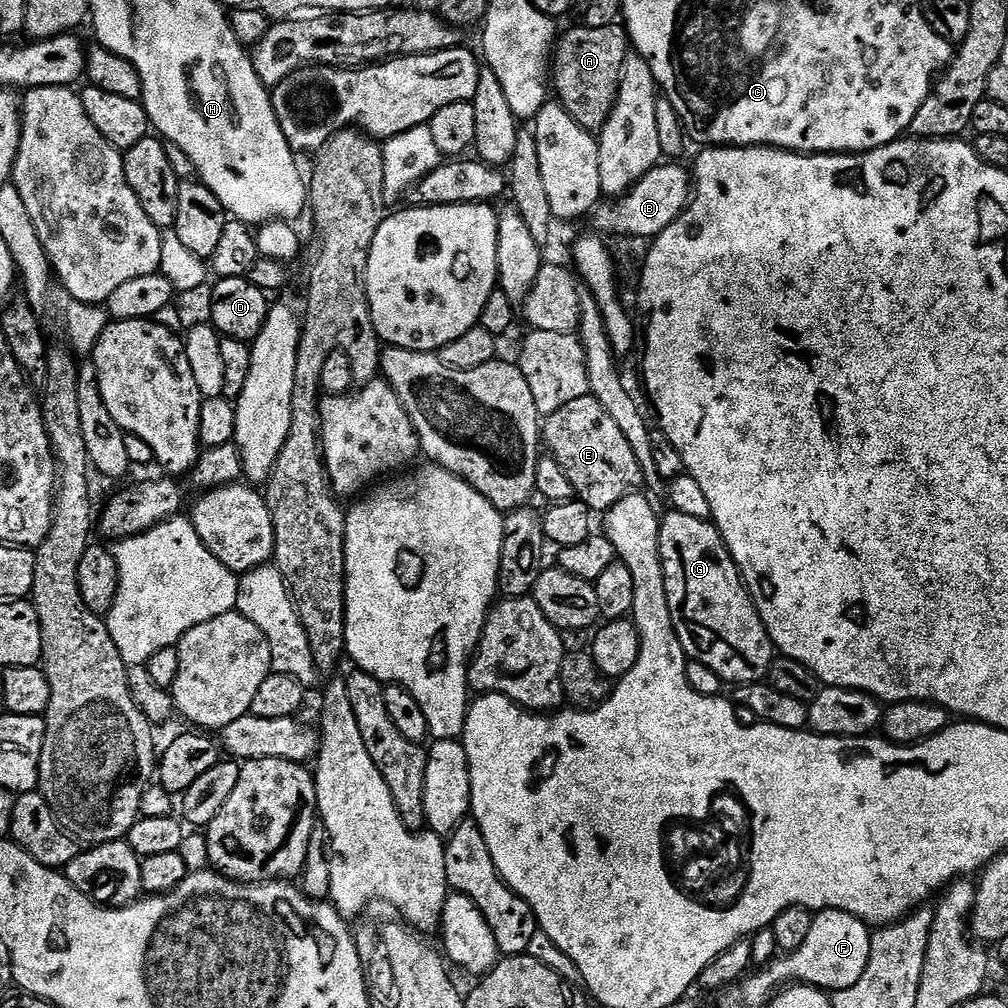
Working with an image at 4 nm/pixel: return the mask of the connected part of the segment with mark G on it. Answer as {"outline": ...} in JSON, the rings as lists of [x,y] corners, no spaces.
{"outline":[[[675,510],[669,511],[669,513],[669,516],[665,515],[660,521],[660,557],[662,558],[664,577],[666,578],[666,594],[670,602],[670,614],[674,618],[674,630],[682,642],[684,652],[689,658],[695,658],[708,666],[710,670],[716,671],[722,681],[727,682],[729,685],[732,683],[732,686],[739,686],[763,681],[767,677],[769,670],[772,669],[774,645],[771,638],[768,637],[768,627],[764,625],[764,619],[760,617],[760,611],[756,608],[756,603],[754,603],[752,596],[748,592],[748,585],[744,583],[744,578],[740,575],[740,567],[734,562],[734,558],[722,538],[722,534],[716,529],[716,525],[712,520],[694,518],[690,514]]]}

